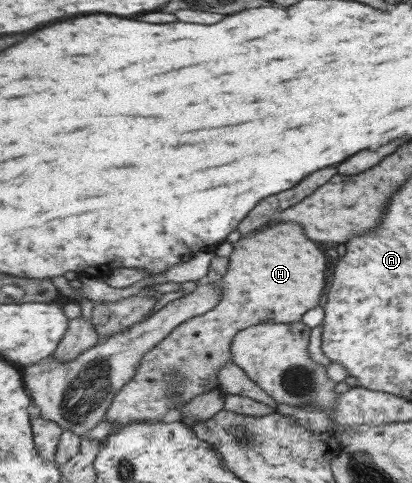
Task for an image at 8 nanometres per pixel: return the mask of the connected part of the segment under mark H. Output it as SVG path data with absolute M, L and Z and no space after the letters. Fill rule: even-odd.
M271 222L263 229L243 236L235 242L228 258L227 272L217 284L223 287L221 302L213 310L196 316L187 323L180 324L175 331L144 356L135 377L119 391L119 394L113 399L112 406L109 407L107 422L114 422L115 428L117 426L118 428L125 427L135 421L162 421L165 412L169 409L181 408L184 404L191 402L191 399L213 389L219 388L223 391L217 373L223 365L233 362L232 344L237 334L263 323L289 324L302 321L307 312L317 307L317 300L321 296L323 282L325 282L327 258L298 223L287 222L273 225ZM173 375L181 375L183 384L181 384L181 388L177 384L175 396L173 396L173 400L169 400L167 385L169 385L169 377Z

